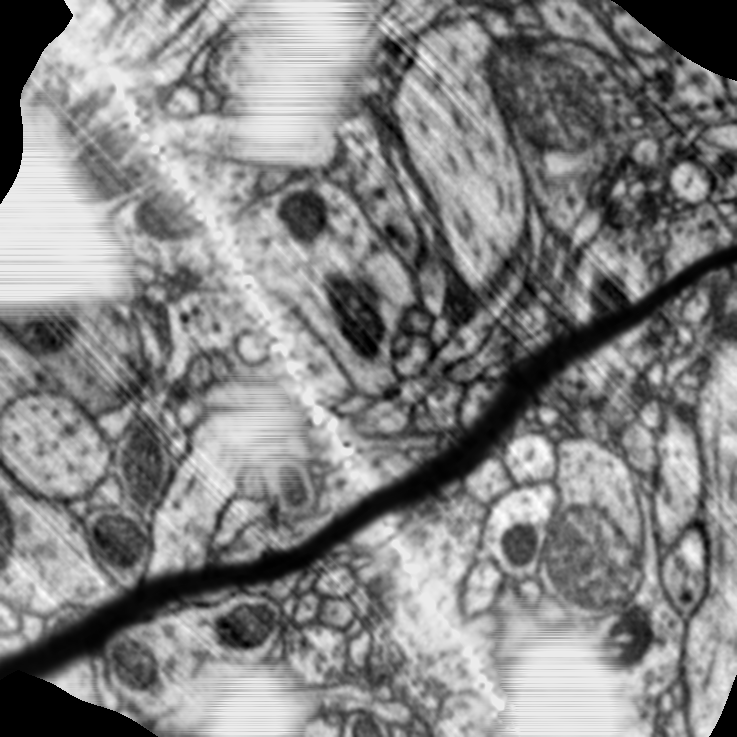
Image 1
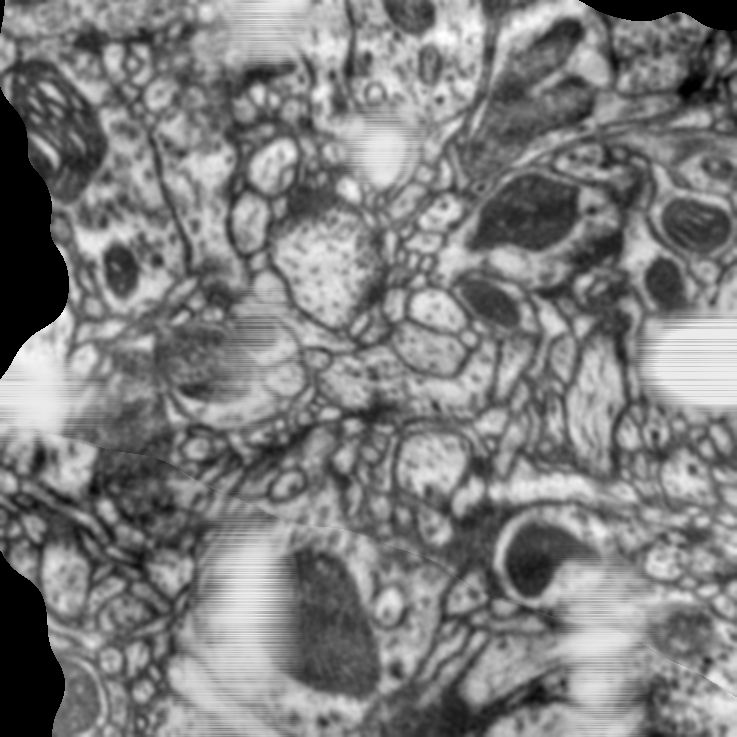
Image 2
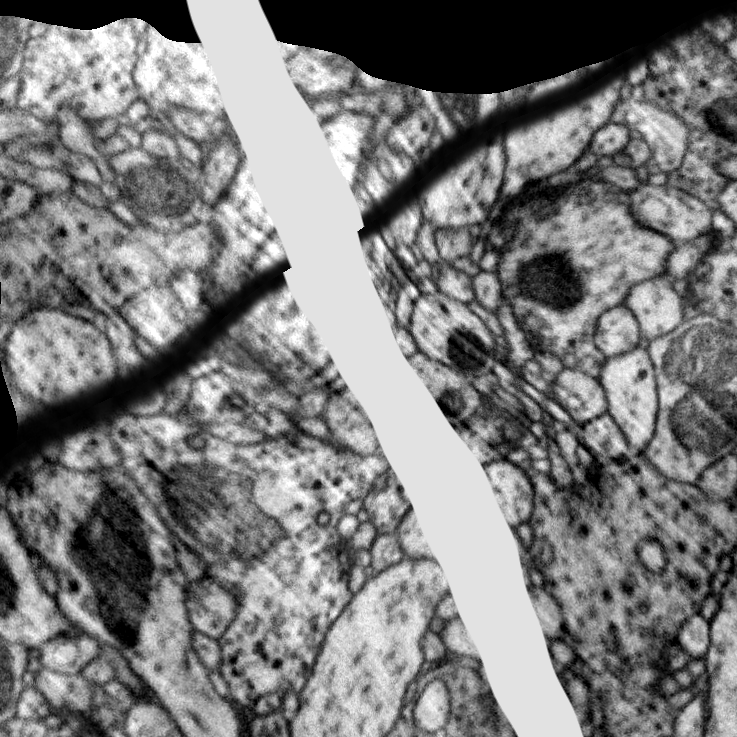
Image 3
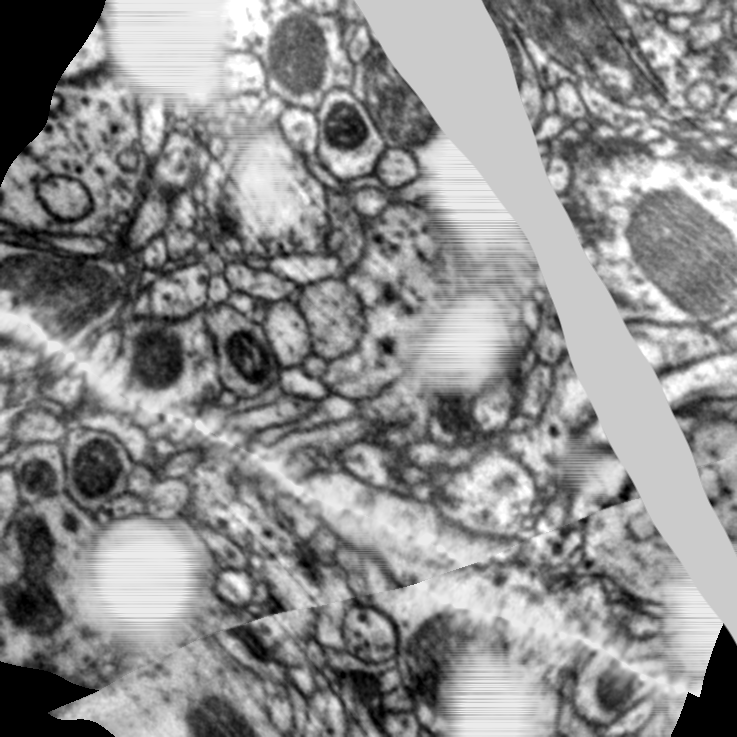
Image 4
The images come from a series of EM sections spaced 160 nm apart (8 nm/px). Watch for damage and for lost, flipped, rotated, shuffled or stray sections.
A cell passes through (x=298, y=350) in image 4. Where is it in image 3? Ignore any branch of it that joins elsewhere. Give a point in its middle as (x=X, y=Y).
(x=447, y=332)

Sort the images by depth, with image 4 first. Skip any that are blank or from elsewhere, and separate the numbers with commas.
4, 2, 1, 3

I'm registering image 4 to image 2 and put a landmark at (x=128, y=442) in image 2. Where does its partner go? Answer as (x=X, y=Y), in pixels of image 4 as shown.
(x=563, y=19)

